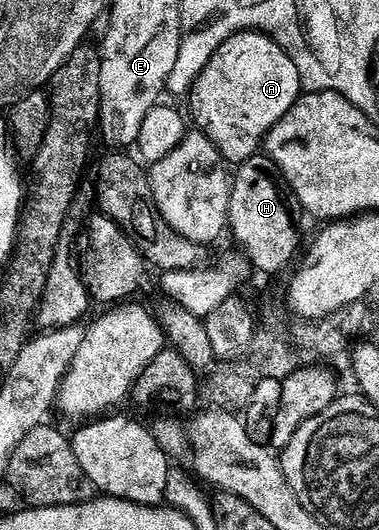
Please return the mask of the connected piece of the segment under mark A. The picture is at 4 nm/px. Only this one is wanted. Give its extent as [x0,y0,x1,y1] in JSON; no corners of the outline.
[190,31,305,163]

